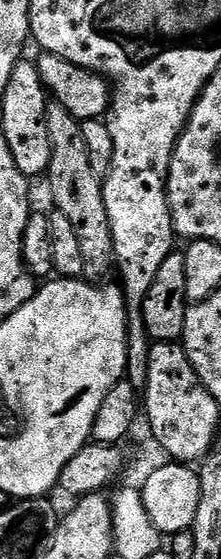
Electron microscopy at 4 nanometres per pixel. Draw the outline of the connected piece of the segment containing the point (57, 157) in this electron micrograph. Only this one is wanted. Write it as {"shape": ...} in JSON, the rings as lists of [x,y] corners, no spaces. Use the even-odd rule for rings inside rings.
{"shape":[[[51,104],[47,107],[47,127],[51,137],[51,166],[46,172],[46,177],[51,178],[51,194],[55,197],[56,208],[68,218],[64,219],[76,230],[77,237],[87,243],[81,246],[78,257],[83,262],[82,275],[93,280],[113,264],[101,178],[91,166],[91,156],[85,149],[84,139],[81,136],[79,139],[81,123],[78,118],[73,117],[63,106]]]}

